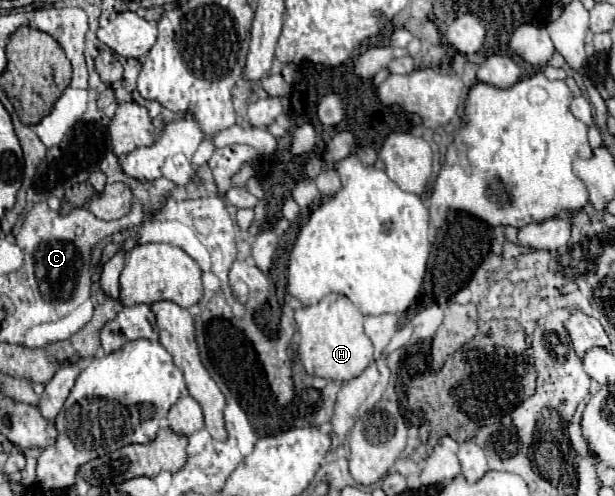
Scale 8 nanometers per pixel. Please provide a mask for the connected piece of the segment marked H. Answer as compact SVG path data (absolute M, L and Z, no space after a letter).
M329 293L325 297L333 299L321 299L317 305L299 307L295 311L299 329L299 359L309 375L343 383L357 377L373 361L373 345L363 331L365 317L361 311L345 295Z

